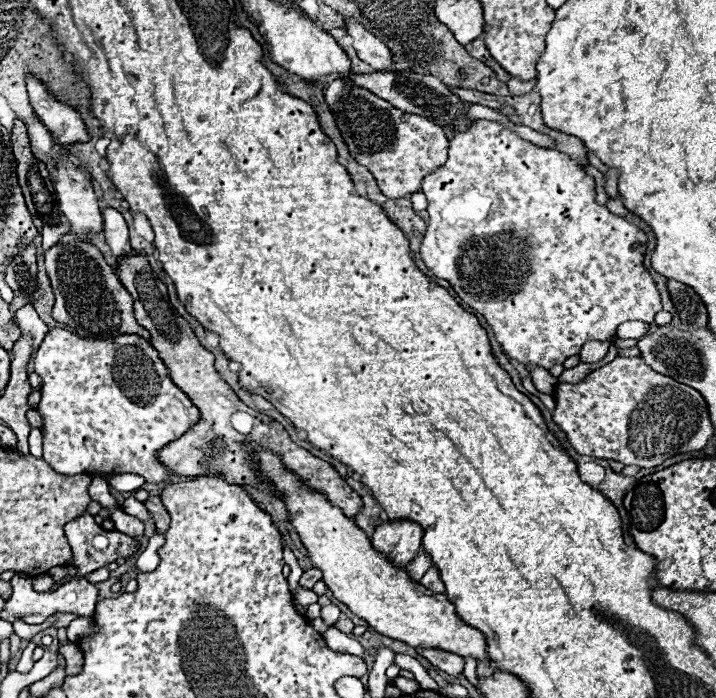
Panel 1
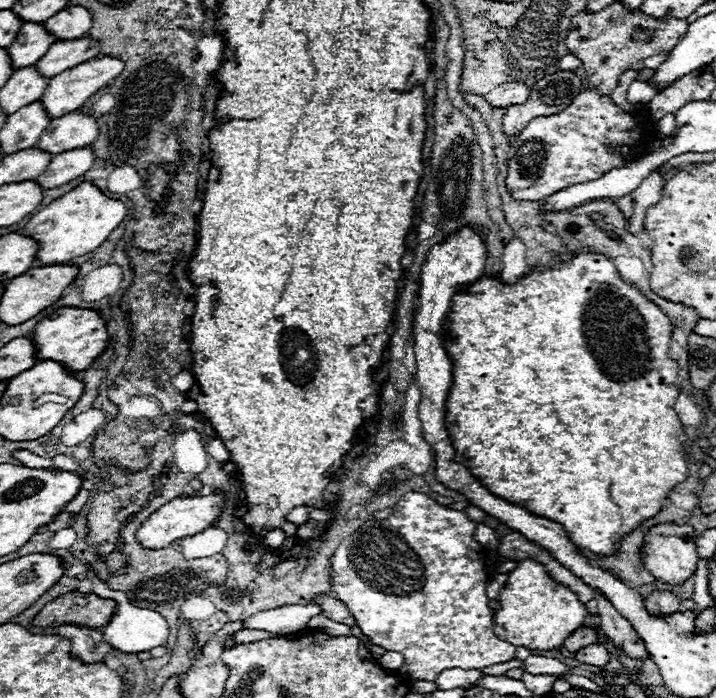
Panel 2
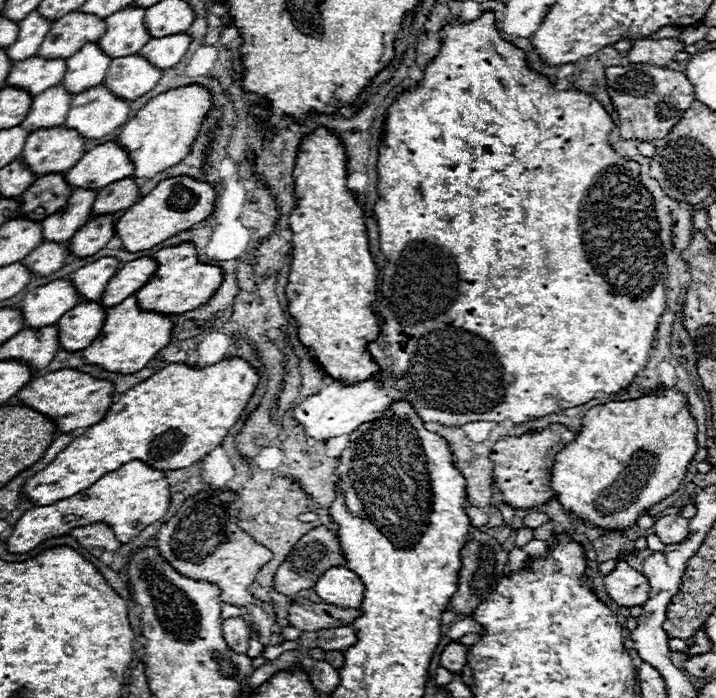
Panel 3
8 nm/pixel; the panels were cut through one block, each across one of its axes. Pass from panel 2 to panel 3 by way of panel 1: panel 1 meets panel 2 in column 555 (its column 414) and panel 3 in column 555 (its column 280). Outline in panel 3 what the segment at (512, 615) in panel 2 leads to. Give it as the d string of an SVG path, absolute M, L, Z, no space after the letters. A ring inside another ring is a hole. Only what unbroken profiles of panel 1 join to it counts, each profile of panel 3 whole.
M662 390L638 400L608 402L588 410L576 440L556 456L550 486L556 492L556 500L568 514L584 520L586 524L598 526L600 530L626 530L634 526L646 510L678 490L696 448L696 422L688 412L686 398L678 390Z

